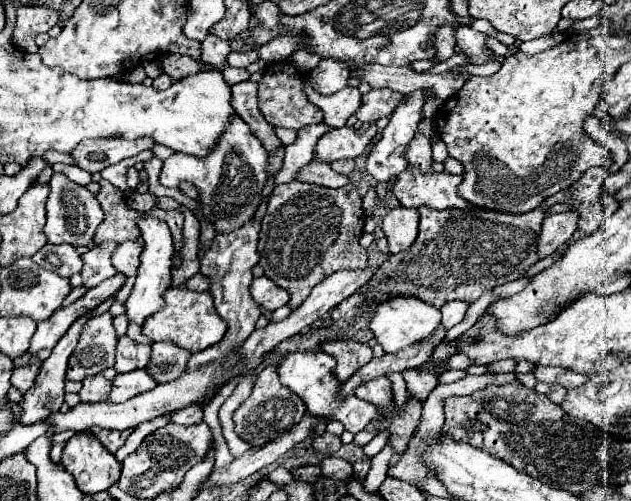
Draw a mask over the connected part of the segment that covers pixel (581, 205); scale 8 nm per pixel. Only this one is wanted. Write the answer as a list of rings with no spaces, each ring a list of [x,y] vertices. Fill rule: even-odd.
[[[595,167],[587,169],[571,187],[571,211],[579,213],[579,229],[583,233],[593,233],[603,217],[601,211],[601,193],[603,193],[603,183],[609,177],[607,169]]]

